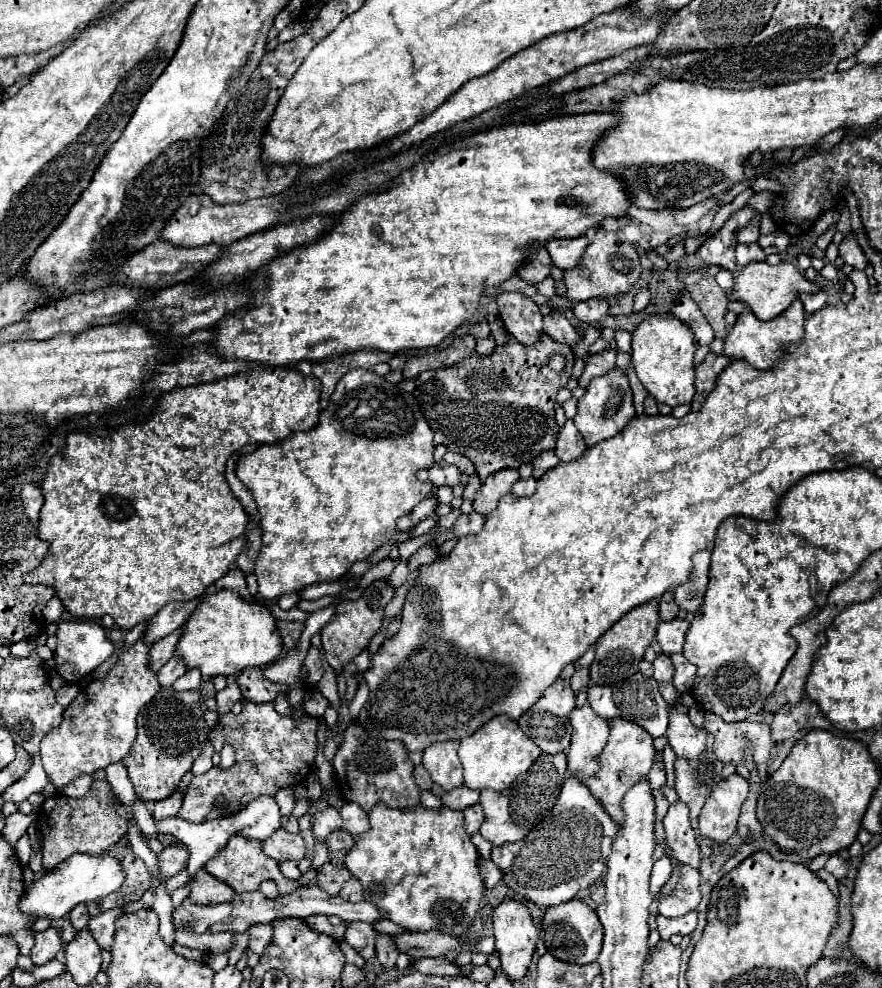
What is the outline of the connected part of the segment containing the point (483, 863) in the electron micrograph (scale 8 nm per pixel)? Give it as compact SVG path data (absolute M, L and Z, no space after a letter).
M481 859L479 861L479 873L483 877L483 883L485 887L495 887L499 881L501 881L501 869L493 865L491 859Z

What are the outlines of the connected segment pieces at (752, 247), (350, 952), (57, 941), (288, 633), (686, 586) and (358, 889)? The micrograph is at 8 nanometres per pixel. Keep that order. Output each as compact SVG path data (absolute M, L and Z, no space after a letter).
M749 243L749 245L737 245L735 249L737 255L737 267L745 267L751 261L759 261L759 257L767 257L765 251L757 245L757 243Z
M345 941L341 943L341 949L343 949L343 953L345 953L345 957L347 957L347 963L351 963L351 965L355 965L355 967L359 967L359 969L363 969L363 965L365 965L365 961L357 955L357 951L351 947L351 945L347 945Z
M49 927L47 931L35 933L35 945L31 949L31 961L35 965L43 965L43 963L51 961L61 949L63 949L63 941L61 941L59 931Z
M277 621L277 629L279 629L279 633L281 633L281 637L283 637L283 645L285 645L285 649L283 649L283 657L297 645L297 639L299 639L299 635L301 635L301 631L303 631L303 623L291 623L291 621Z
M711 551L695 553L693 573L683 585L675 587L675 603L687 613L697 613L697 609L703 605L703 597L709 583L709 563L711 563Z
M351 877L345 885L343 885L343 889L341 889L341 893L339 893L345 901L363 901L363 887L361 887L361 883L355 879L355 877Z

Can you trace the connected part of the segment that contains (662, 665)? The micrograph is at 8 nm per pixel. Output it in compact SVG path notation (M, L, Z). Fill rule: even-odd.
M659 653L657 659L653 661L653 665L655 665L655 675L653 677L657 681L671 681L673 679L673 663L671 663L669 655Z

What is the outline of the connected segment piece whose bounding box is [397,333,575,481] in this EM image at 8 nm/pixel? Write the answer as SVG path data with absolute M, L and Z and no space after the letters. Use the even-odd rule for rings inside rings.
M545 333L531 347L525 347L515 337L509 337L505 345L497 345L495 351L487 357L479 357L477 353L473 353L471 357L459 361L453 367L419 373L419 377L405 379L397 387L411 393L419 401L419 407L435 433L435 445L445 445L449 451L457 451L469 457L477 469L477 475L481 477L481 481L485 481L491 473L499 469L505 467L517 469L523 463L533 463L533 459L543 449L555 447L559 427L555 423L553 403L557 391L567 385L573 363L575 363L573 349L553 341ZM551 353L563 353L567 359L567 367L561 373L555 373L547 367L547 359Z

